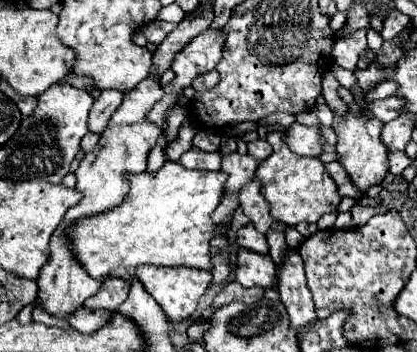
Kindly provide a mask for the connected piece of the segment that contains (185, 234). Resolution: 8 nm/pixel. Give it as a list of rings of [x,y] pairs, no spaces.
[[[165,163],[157,175],[141,173],[133,175],[129,195],[125,197],[125,203],[117,207],[117,211],[109,211],[105,215],[81,219],[69,227],[67,235],[71,237],[73,251],[87,269],[87,273],[95,279],[105,279],[111,269],[117,265],[125,267],[139,267],[143,263],[151,265],[165,265],[165,267],[197,267],[197,269],[213,269],[213,255],[209,241],[219,233],[219,225],[213,223],[211,213],[219,207],[221,197],[225,195],[225,181],[227,175],[223,171],[199,171],[199,169],[187,169],[181,163]]]

